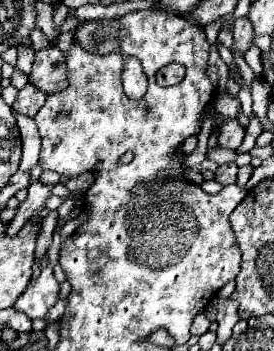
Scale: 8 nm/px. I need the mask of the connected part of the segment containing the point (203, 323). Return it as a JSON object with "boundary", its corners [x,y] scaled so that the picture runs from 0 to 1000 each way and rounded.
{"boundary":[[[726,892],[704,912],[693,934],[701,954],[737,954],[763,940],[770,915],[752,903],[748,892]]]}

